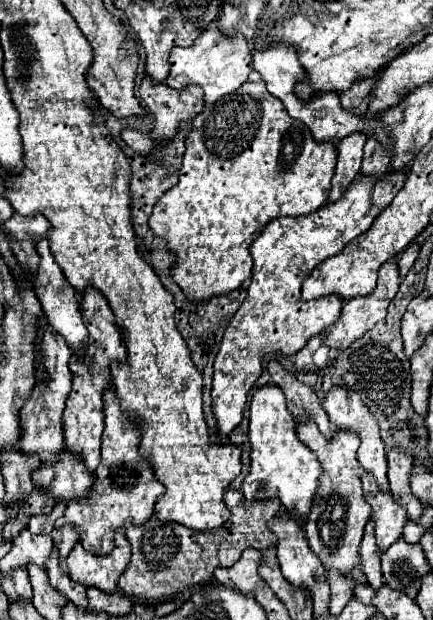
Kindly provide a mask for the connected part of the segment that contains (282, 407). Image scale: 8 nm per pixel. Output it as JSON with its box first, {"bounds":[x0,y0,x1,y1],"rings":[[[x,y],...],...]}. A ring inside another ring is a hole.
{"bounds":[243,385,321,525],"rings":[[[265,385],[255,391],[249,407],[249,443],[251,443],[251,467],[243,479],[243,495],[249,501],[279,497],[283,507],[305,525],[311,509],[311,499],[319,487],[321,465],[315,453],[305,447],[295,433],[295,419],[287,411],[285,395],[275,385]]]}

